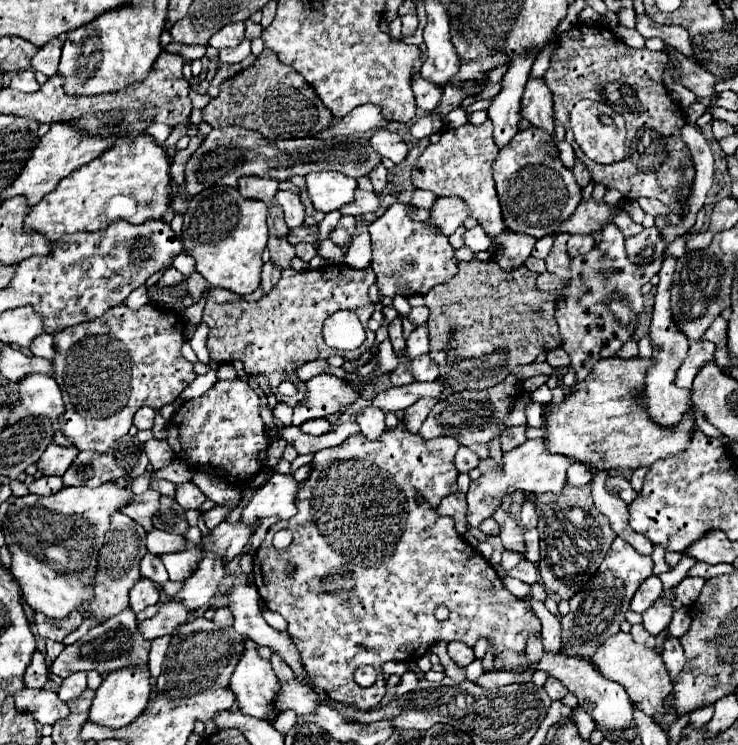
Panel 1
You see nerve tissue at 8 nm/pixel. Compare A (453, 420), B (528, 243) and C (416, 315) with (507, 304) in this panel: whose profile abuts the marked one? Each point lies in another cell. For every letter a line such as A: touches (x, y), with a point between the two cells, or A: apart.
A: touches (480, 389)
B: touches (503, 268)
C: touches (428, 315)

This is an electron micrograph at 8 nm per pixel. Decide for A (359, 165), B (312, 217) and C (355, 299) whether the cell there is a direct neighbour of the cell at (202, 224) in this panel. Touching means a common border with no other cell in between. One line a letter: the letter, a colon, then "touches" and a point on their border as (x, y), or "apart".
A: touches (213, 186)
B: apart
C: touches (227, 289)

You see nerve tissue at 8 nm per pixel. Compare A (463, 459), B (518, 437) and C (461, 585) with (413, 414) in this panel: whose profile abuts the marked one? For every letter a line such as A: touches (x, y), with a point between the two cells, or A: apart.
A: apart
B: apart
C: touches (409, 431)

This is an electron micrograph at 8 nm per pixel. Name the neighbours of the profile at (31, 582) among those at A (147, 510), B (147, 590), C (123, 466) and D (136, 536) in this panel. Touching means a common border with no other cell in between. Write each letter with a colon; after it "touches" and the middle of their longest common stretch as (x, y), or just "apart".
A: touches (128, 503)
B: apart
C: touches (88, 485)
D: touches (97, 559)

